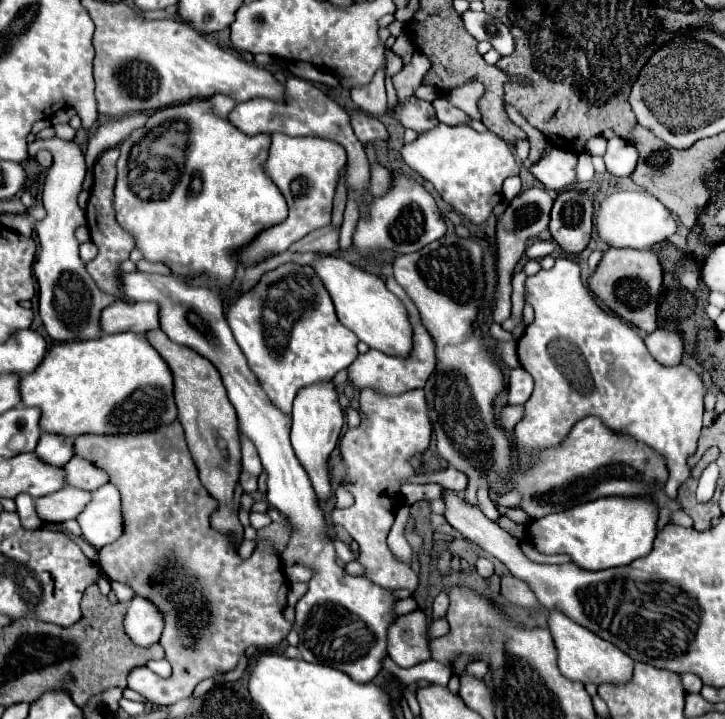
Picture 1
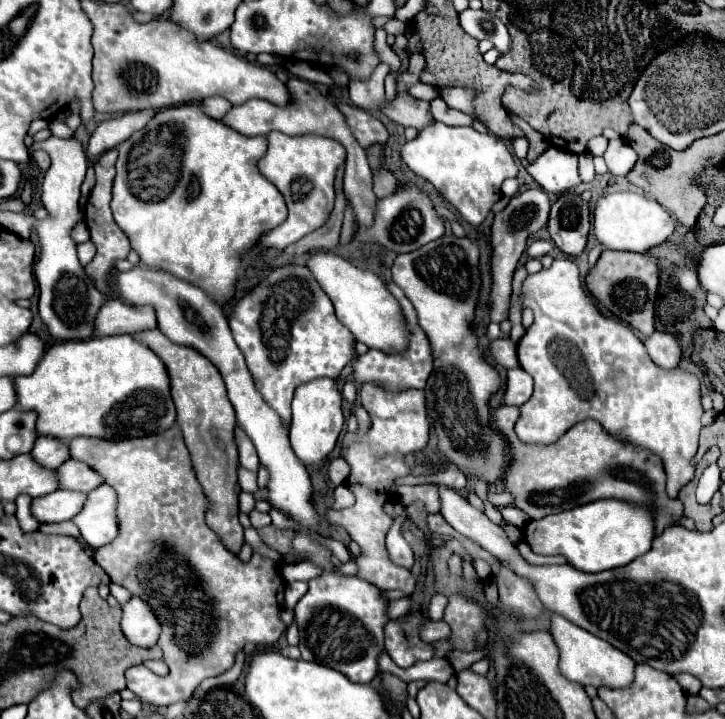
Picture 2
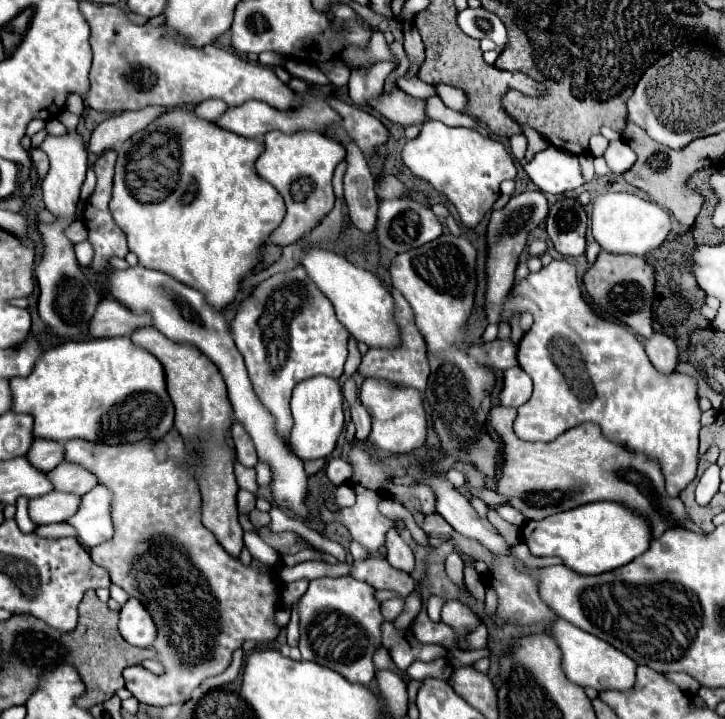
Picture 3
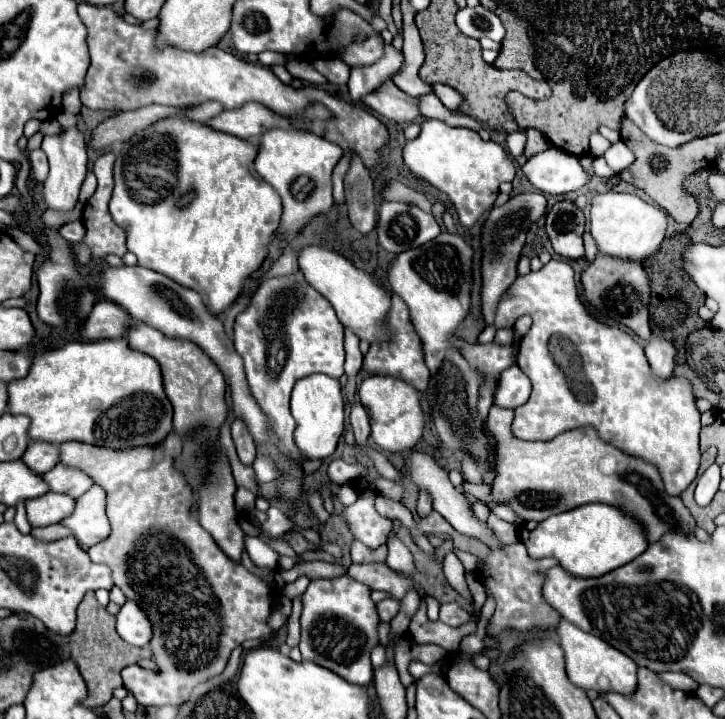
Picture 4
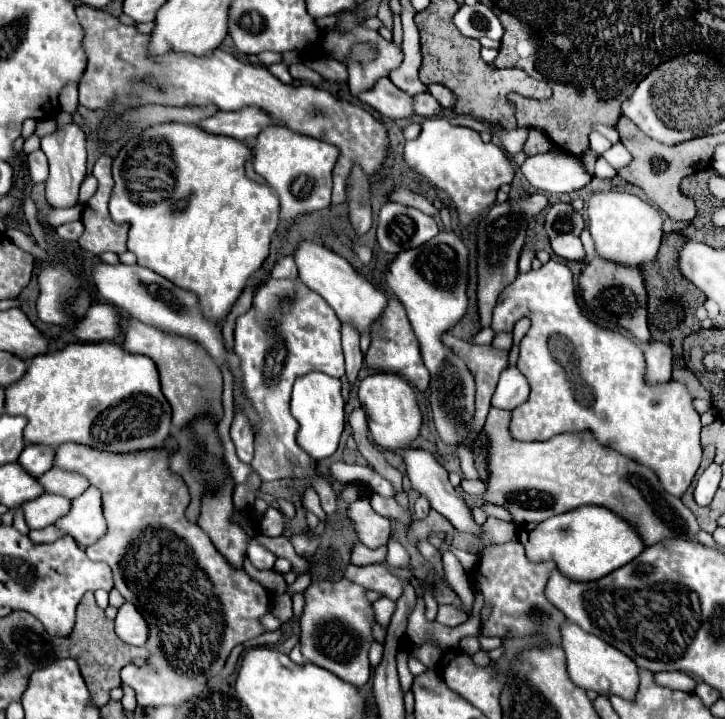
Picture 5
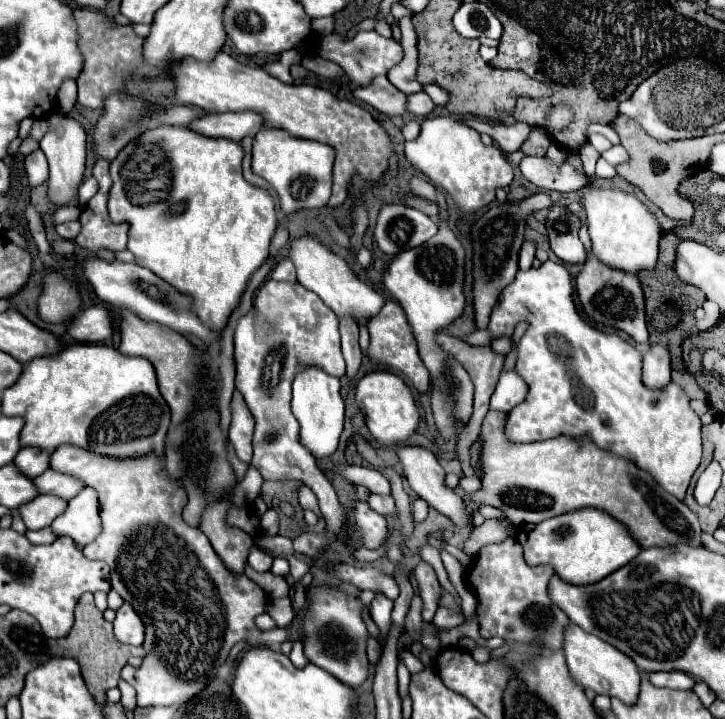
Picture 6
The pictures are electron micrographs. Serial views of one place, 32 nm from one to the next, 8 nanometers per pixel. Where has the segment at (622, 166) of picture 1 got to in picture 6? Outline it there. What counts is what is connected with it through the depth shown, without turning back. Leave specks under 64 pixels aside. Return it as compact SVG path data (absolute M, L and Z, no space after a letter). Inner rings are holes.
M612 146L610 150L606 150L604 154L604 160L608 160L612 166L618 166L618 164L622 164L628 161L629 156L623 146Z

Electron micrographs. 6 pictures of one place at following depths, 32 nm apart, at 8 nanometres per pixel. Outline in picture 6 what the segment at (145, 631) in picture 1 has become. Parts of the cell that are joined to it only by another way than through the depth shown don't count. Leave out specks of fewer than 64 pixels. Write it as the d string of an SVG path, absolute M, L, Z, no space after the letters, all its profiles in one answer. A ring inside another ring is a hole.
M122 604L114 618L114 636L122 644L140 646L144 642L144 624L130 604Z

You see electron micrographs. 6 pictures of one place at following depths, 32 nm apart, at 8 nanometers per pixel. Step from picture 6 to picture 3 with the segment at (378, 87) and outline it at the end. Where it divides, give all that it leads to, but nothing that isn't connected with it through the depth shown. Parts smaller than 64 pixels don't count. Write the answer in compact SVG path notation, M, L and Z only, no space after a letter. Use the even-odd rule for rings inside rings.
M394 86L392 92L382 92L378 98L368 100L368 104L388 120L402 126L410 126L410 124L420 126L426 120L424 102L422 100L414 102L414 98L402 92L398 86Z

